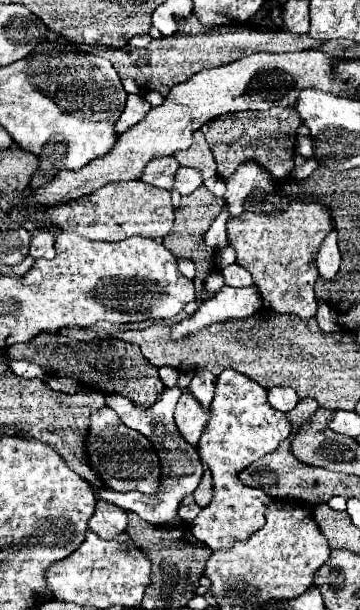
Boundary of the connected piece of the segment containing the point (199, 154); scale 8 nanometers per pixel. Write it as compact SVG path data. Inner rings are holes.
M197 131L193 135L193 145L185 151L177 151L173 155L177 159L179 165L185 165L185 167L193 167L193 169L199 169L203 173L203 179L209 179L209 177L215 177L217 173L217 165L215 165L215 159L213 159L213 153L203 137L201 131Z

